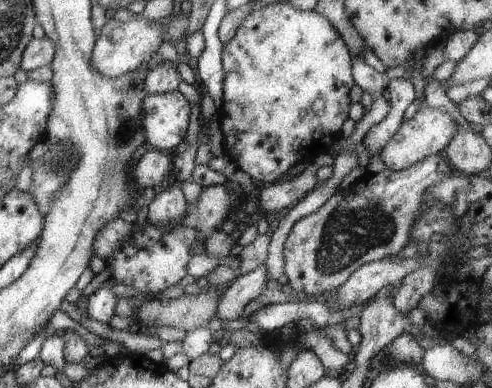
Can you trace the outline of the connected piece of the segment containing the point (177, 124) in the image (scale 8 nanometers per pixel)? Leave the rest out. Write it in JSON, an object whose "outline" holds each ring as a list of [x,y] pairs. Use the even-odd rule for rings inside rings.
{"outline":[[[181,92],[151,95],[144,99],[143,136],[159,151],[173,152],[188,131],[191,104]]]}

